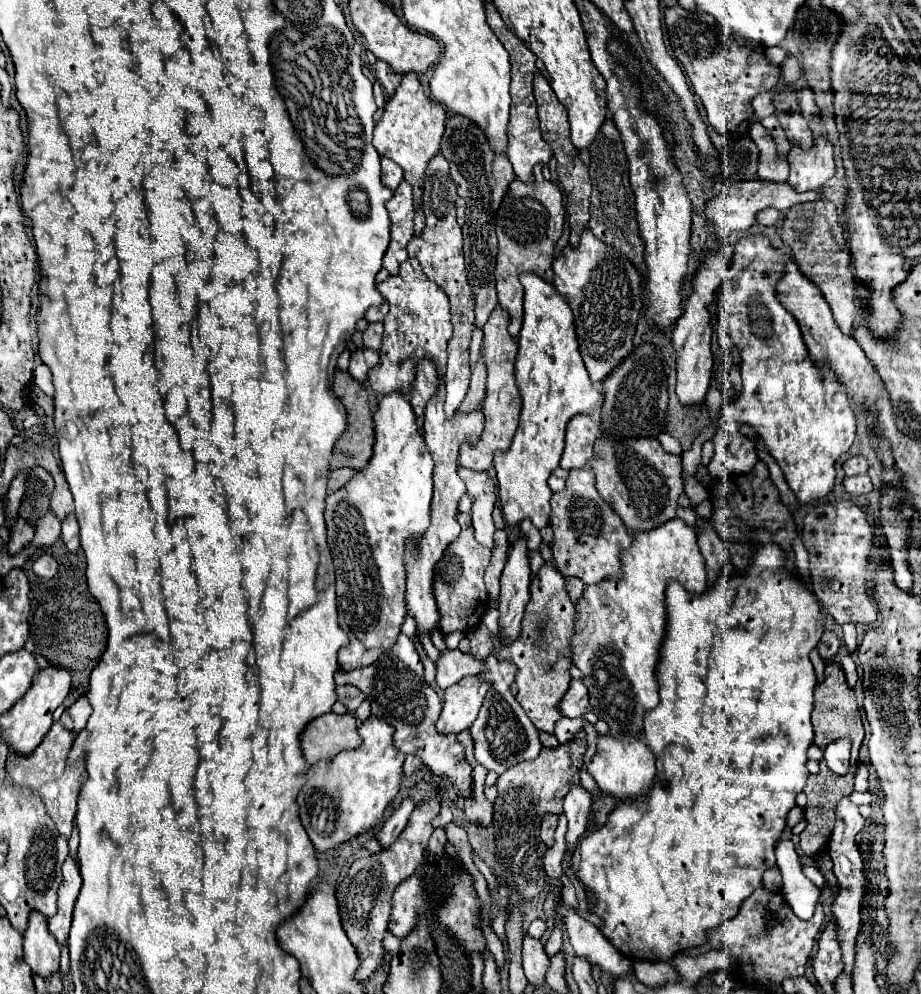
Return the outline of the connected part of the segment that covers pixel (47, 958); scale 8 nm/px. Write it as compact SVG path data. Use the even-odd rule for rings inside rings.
M32 913L24 935L24 959L30 969L40 977L58 973L60 947L48 933L46 919L40 913Z

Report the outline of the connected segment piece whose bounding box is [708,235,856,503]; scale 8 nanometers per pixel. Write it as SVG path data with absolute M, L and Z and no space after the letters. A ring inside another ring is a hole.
M750 235L750 237L744 237L744 239L740 239L740 241L736 243L732 267L736 269L736 271L734 271L734 277L724 285L724 291L722 291L722 295L720 295L720 299L718 299L717 332L726 333L726 335L734 341L734 345L738 347L738 351L740 351L740 357L742 357L742 367L740 367L740 371L742 371L742 393L740 393L734 401L727 403L721 409L721 416L718 419L718 421L720 421L720 423L718 423L718 433L716 433L716 437L714 437L714 455L712 461L710 461L710 465L708 465L708 472L712 477L726 477L726 473L749 473L752 471L755 465L755 455L758 453L758 449L756 449L756 443L758 443L758 441L742 433L742 427L748 427L748 429L754 431L754 435L758 435L758 439L764 443L766 451L768 451L768 453L774 457L774 461L780 465L780 469L782 469L782 473L784 473L784 479L786 479L786 483L790 485L790 489L796 493L798 501L800 501L800 503L818 501L818 499L826 497L826 495L832 491L832 487L834 487L834 479L836 479L836 459L838 459L840 455L844 455L844 453L850 449L850 445L854 443L854 437L856 437L856 415L854 415L854 411L852 411L852 407L850 407L850 401L848 401L846 393L842 393L842 389L838 387L838 383L836 383L836 379L834 379L834 373L832 373L830 369L816 369L816 365L814 365L814 361L810 359L810 353L808 353L808 349L806 349L806 343L802 341L802 333L800 333L800 329L798 329L798 321L794 321L794 315L788 313L788 311L778 303L778 299L776 299L776 281L780 279L782 269L784 269L782 253L776 251L774 247L770 247L770 243L768 243L764 237L760 237L760 235Z

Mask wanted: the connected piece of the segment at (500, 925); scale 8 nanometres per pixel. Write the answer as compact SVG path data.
M499 911L495 920L492 921L492 928L494 932L498 935L504 944L506 943L505 922L507 920L507 917L507 912Z

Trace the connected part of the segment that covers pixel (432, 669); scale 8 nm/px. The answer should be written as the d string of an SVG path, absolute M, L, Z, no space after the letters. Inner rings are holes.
M414 639L414 645L416 645L416 649L418 649L418 653L420 653L420 659L422 659L422 663L424 663L424 675L426 675L426 681L428 681L428 685L432 685L432 683L436 681L436 665L426 657L426 653L422 653L422 649L418 647L416 639Z

